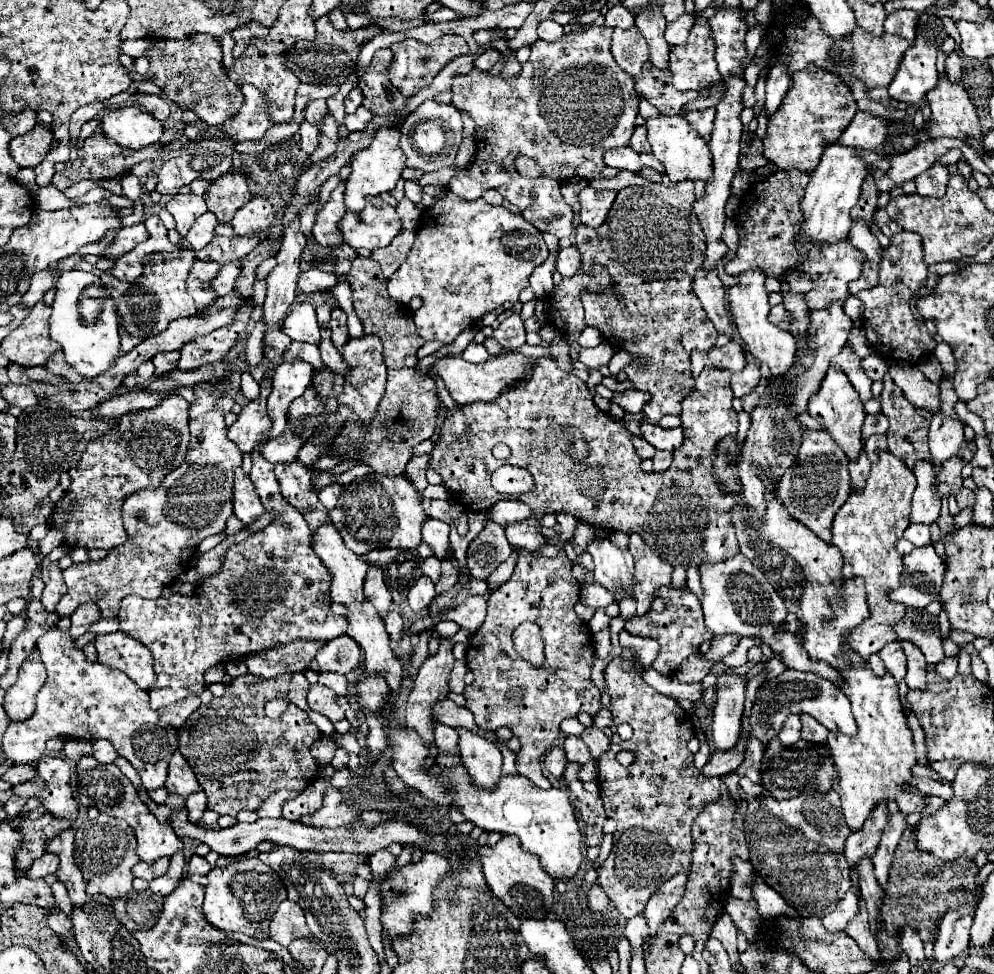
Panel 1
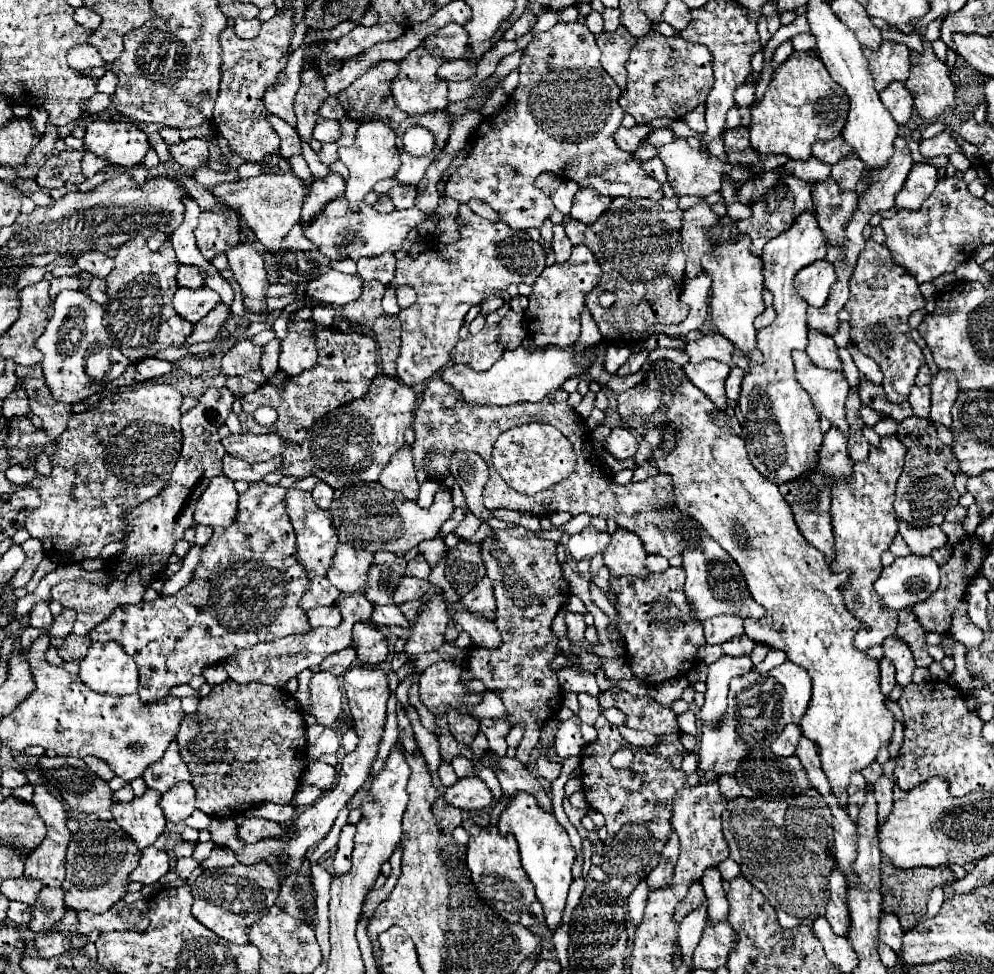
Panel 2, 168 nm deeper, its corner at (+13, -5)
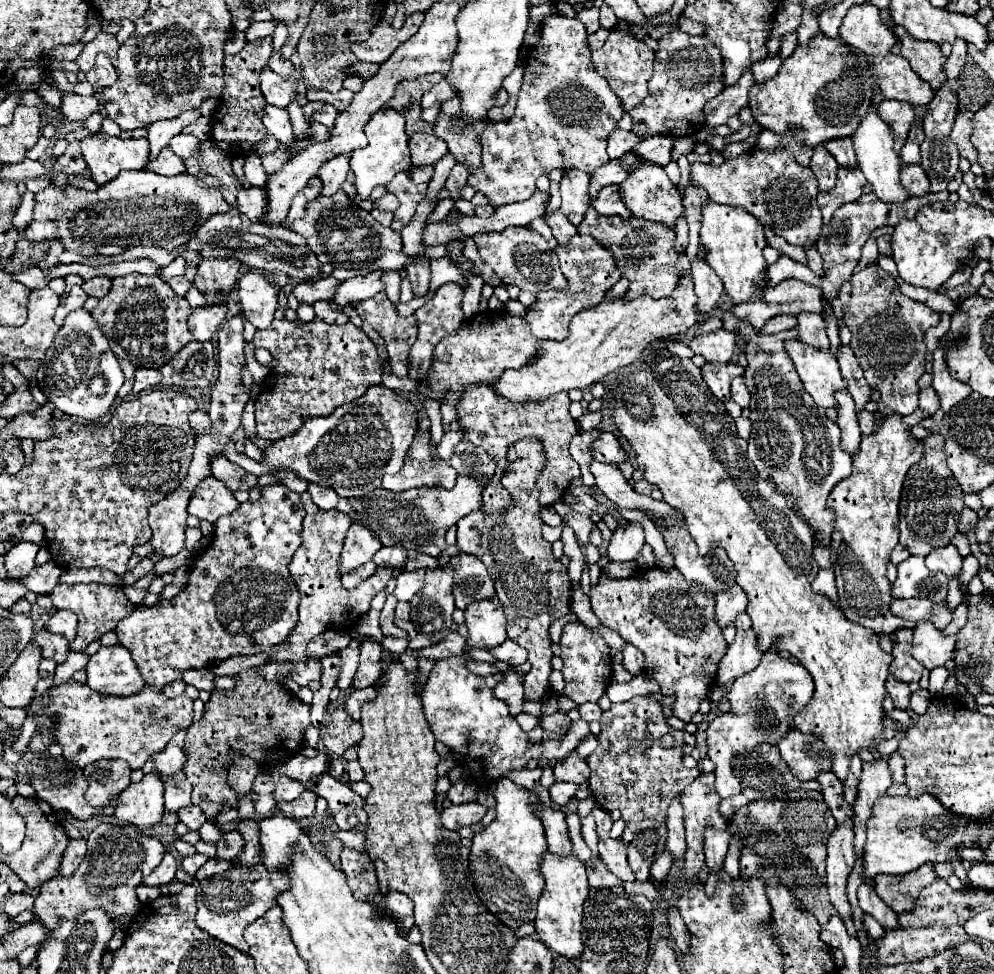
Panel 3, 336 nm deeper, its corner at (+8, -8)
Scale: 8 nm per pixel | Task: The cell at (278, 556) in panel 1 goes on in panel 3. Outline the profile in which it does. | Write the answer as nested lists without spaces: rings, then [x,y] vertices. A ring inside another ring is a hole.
[[[282,483],[266,485],[258,501],[242,503],[234,513],[216,521],[210,547],[190,561],[188,583],[176,597],[160,601],[154,607],[136,607],[128,619],[118,623],[116,635],[120,645],[130,651],[148,685],[160,689],[166,683],[180,679],[186,669],[208,667],[214,661],[228,659],[232,655],[256,655],[282,643],[290,635],[298,619],[300,593],[288,575],[288,563],[300,547],[304,515],[306,511],[298,493],[290,491]]]

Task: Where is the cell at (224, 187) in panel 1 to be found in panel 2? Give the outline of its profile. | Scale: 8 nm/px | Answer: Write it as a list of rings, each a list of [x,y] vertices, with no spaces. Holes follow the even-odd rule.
[[[217,200],[215,210],[201,210],[195,240],[207,260],[213,260],[217,252],[225,252],[241,238],[239,220],[239,212],[221,200]]]

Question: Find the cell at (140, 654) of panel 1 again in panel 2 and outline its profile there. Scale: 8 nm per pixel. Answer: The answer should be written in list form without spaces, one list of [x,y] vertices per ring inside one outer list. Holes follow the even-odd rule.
[[[93,642],[79,666],[79,678],[95,692],[115,696],[137,692],[137,664],[119,642]]]

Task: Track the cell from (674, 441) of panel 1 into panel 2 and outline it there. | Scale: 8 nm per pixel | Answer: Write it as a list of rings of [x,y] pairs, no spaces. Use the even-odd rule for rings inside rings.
[[[613,428],[611,436],[607,438],[607,450],[619,460],[633,458],[635,452],[637,452],[637,440],[635,440],[631,430],[627,430],[627,428]]]

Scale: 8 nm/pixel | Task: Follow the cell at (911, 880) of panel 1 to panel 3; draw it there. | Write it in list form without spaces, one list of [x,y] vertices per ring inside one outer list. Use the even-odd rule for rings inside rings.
[[[926,863],[924,867],[904,875],[876,875],[874,889],[888,907],[892,907],[896,913],[904,913],[912,909],[912,903],[916,903],[920,889],[936,879],[934,865]]]

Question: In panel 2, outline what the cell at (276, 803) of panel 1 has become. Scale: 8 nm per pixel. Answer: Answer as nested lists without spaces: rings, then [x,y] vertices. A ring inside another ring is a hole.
[[[301,784],[301,786],[295,790],[291,804],[293,804],[293,806],[307,806],[307,804],[313,804],[315,800],[319,800],[321,796],[323,796],[323,790],[321,790],[321,788],[309,786],[309,784]]]

